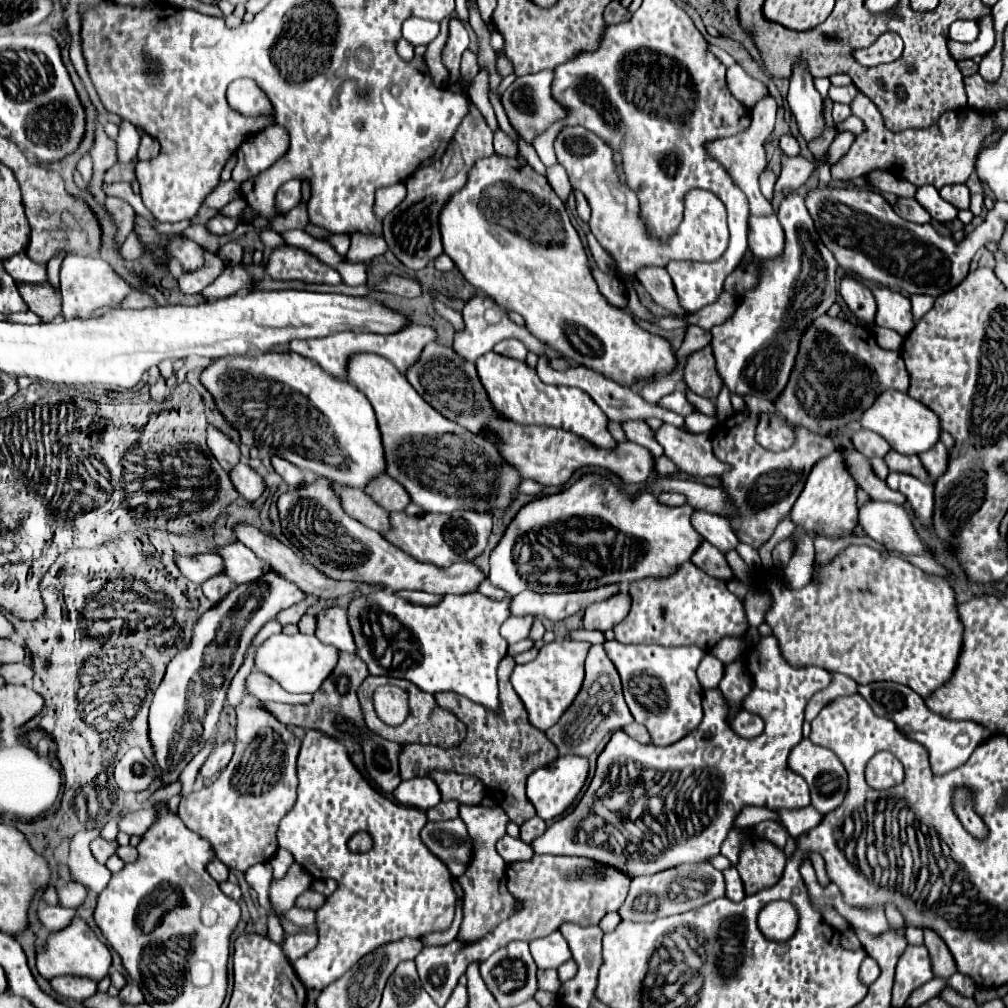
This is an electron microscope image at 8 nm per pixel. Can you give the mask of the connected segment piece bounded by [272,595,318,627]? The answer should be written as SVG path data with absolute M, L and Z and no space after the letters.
M307 595L304 601L292 605L290 609L284 609L282 613L276 613L272 621L280 623L282 627L286 627L286 625L290 625L290 623L298 623L298 619L300 619L300 617L306 613L306 609L309 609L317 601L317 597L314 597L313 595Z

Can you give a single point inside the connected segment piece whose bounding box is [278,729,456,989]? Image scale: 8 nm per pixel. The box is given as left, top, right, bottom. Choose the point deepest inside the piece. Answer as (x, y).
(398, 889)

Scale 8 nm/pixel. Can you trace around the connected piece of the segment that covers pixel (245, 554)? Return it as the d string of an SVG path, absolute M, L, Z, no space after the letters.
M242 543L226 545L218 549L218 553L226 561L226 575L238 585L260 581L266 573L266 561L262 561L252 549Z

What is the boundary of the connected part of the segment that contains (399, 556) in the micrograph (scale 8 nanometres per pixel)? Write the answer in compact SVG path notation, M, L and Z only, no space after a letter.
M318 477L310 483L296 487L290 487L286 493L280 495L278 499L278 511L280 511L280 523L282 523L282 533L284 537L302 551L304 559L314 565L318 571L326 573L328 577L334 579L348 579L348 581L370 581L370 583L382 583L386 585L386 589L392 591L400 591L400 589L416 589L416 591L426 591L426 593L440 593L440 595L464 595L464 593L472 593L476 591L478 583L484 579L482 571L474 565L474 563L454 563L448 569L440 569L434 567L432 563L420 563L416 561L412 555L404 553L402 549L398 549L396 545L392 545L388 539L384 539L378 531L368 529L366 525L362 525L360 521L356 521L354 517L350 517L342 503L338 493L334 491L334 483L330 483L324 477Z

